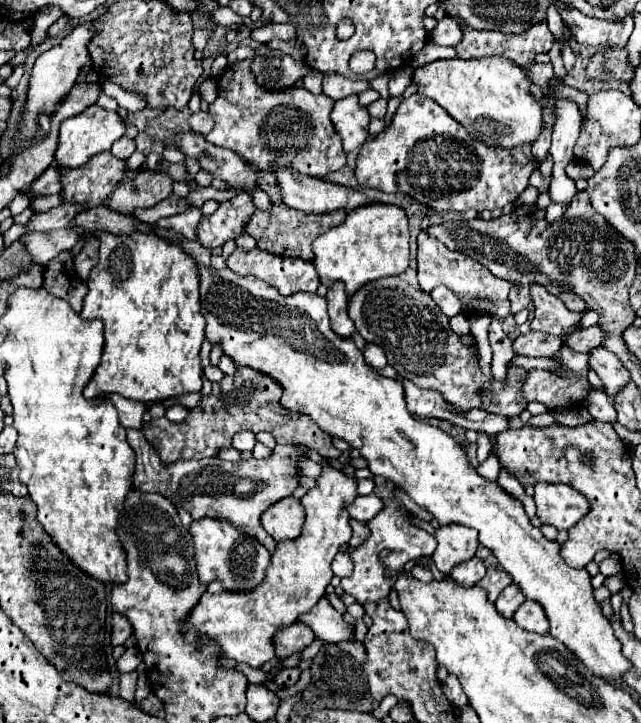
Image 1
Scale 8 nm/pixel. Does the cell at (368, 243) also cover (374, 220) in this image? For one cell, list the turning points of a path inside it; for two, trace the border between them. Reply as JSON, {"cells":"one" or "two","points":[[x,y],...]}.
{"cells":"one","points":[[372,232]]}

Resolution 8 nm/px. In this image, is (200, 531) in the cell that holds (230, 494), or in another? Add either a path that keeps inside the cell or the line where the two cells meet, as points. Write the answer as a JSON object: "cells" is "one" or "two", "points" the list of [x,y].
{"cells":"two","points":[[193,520],[208,517],[228,521],[248,536],[255,537],[272,554]]}

